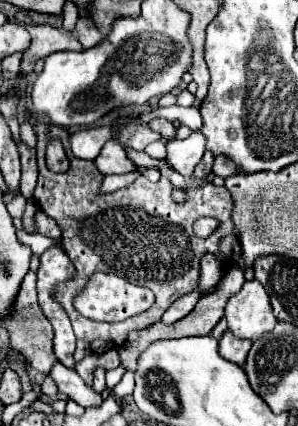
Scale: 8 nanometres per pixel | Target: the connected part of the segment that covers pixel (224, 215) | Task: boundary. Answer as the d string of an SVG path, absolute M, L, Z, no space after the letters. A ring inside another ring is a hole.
M44 121L38 123L40 175L38 175L34 199L38 201L38 207L60 225L62 247L76 267L76 279L60 287L56 293L56 299L64 305L78 339L86 339L88 343L96 339L104 339L104 341L110 341L114 347L120 347L124 345L124 339L128 339L128 331L150 327L162 317L162 313L178 297L198 287L200 257L204 253L218 253L218 241L224 235L232 233L232 219L230 219L232 197L226 187L216 187L208 183L200 189L190 189L188 201L184 205L178 205L170 197L172 183L166 177L162 177L158 183L152 183L144 175L140 175L132 185L120 191L98 195L102 175L98 173L94 161L76 159L72 155L68 137L70 133L66 129L48 127ZM54 139L60 139L66 149L66 155L70 161L70 169L66 173L54 173L46 165L46 145ZM200 217L214 217L220 223L218 229L206 239L196 237L192 229L194 221ZM96 271L112 271L128 279L130 283L152 289L156 295L156 305L122 323L96 323L86 319L76 311L74 297L86 287L88 279Z

